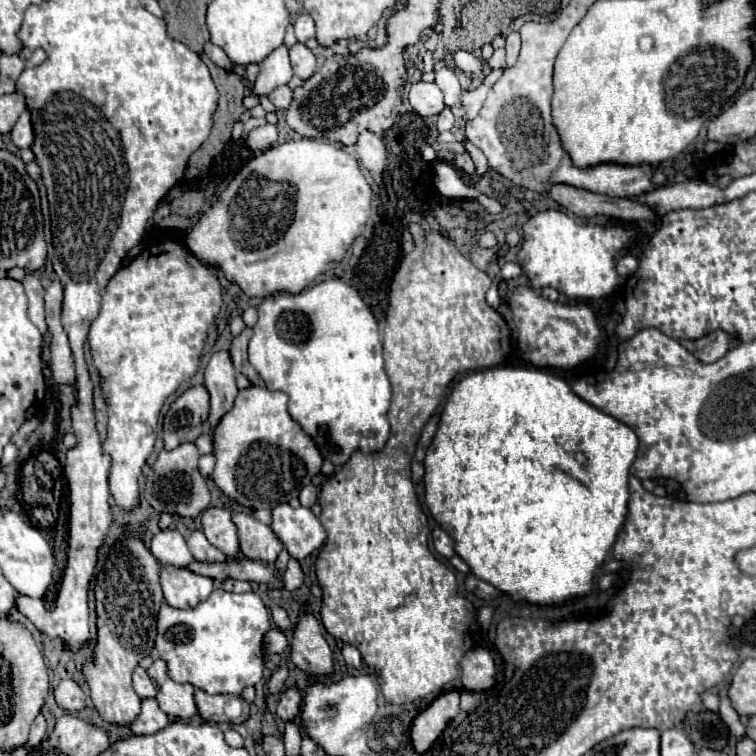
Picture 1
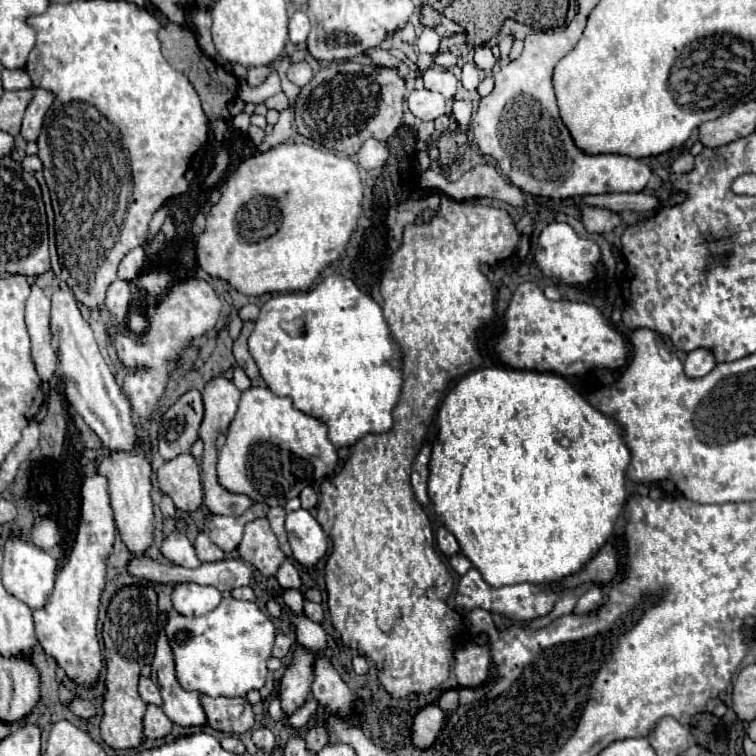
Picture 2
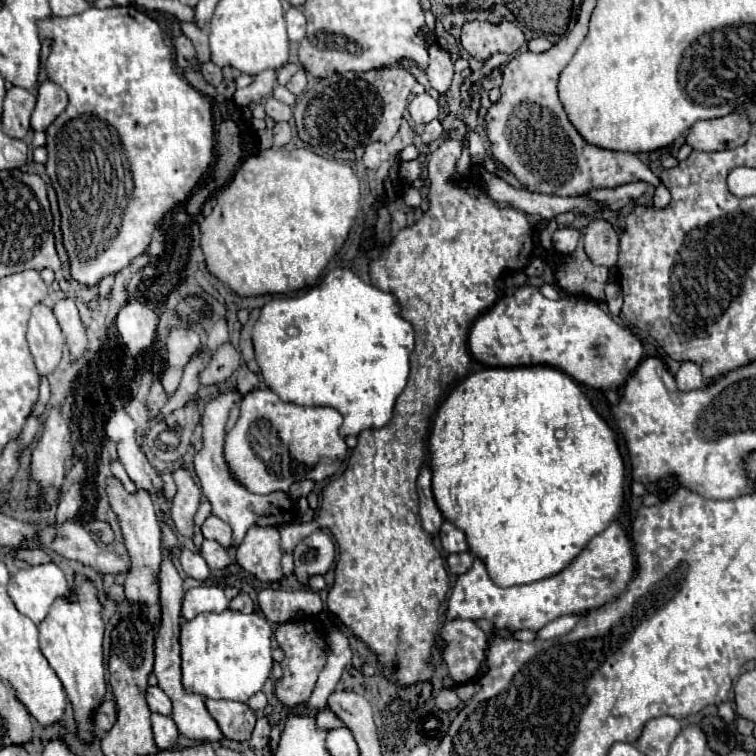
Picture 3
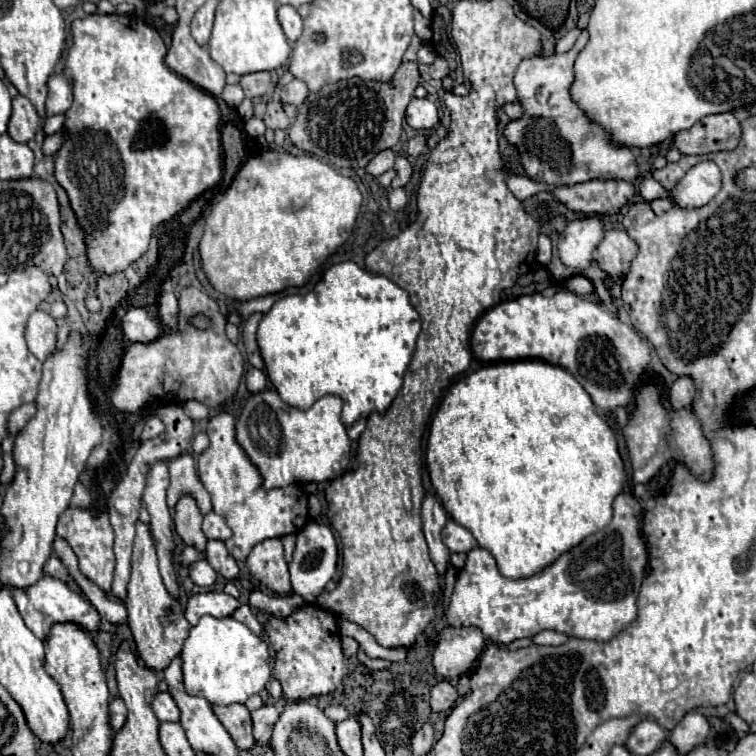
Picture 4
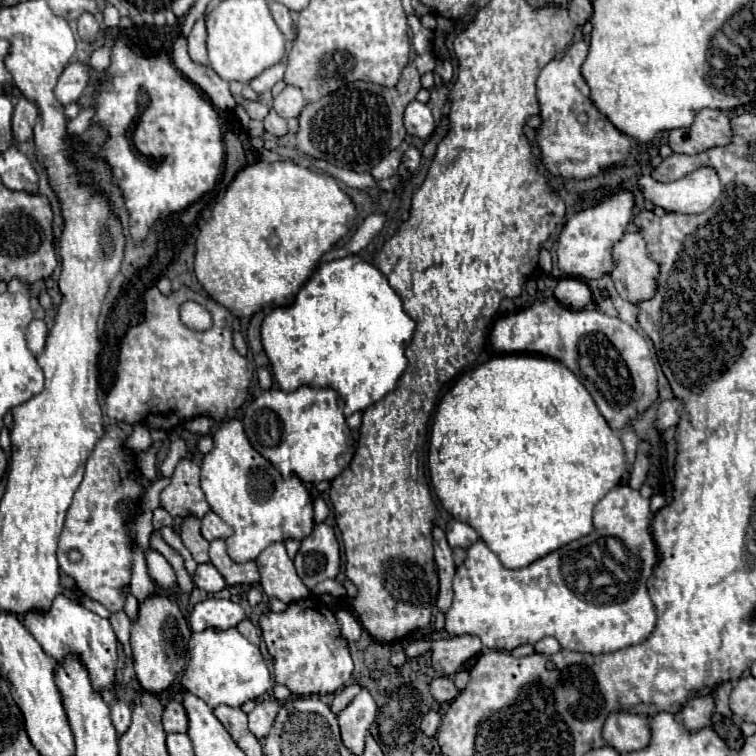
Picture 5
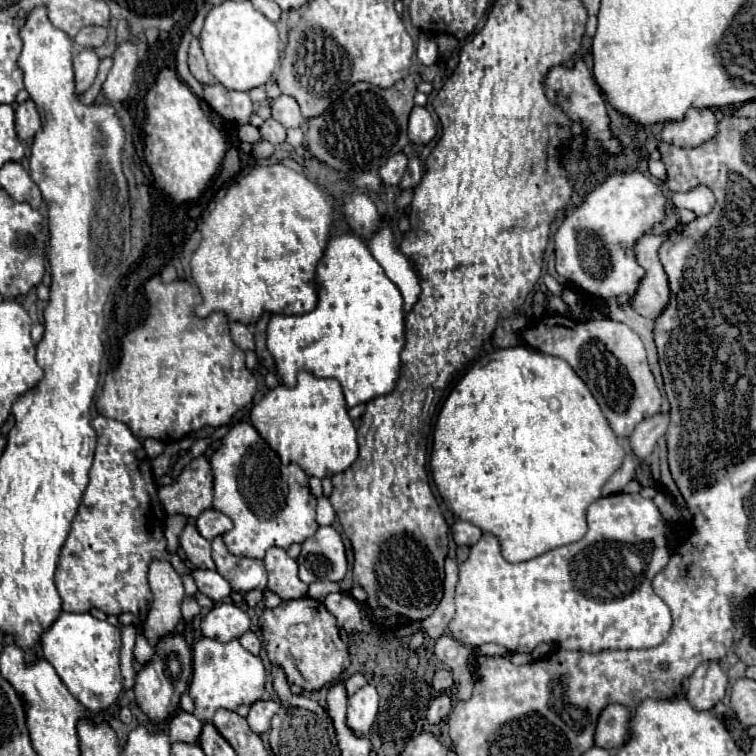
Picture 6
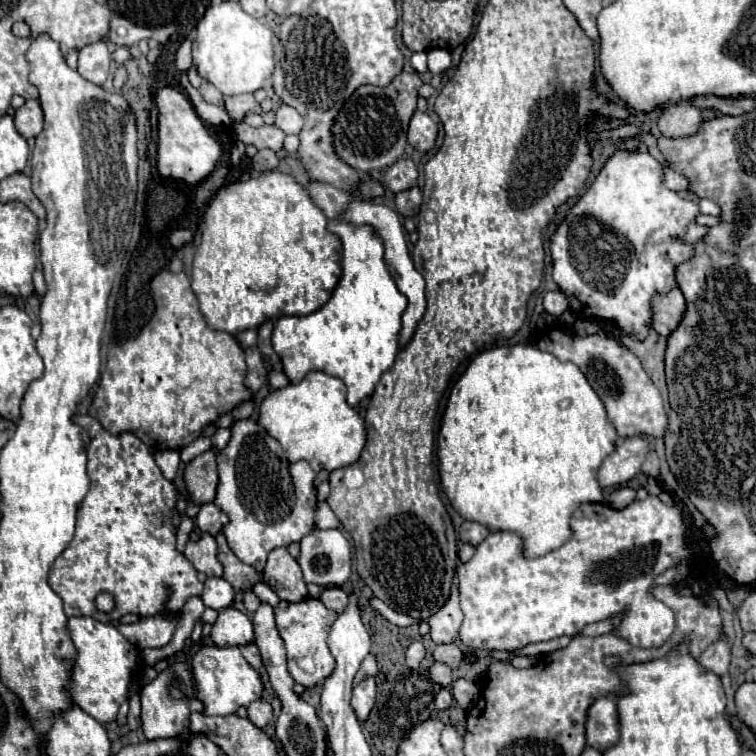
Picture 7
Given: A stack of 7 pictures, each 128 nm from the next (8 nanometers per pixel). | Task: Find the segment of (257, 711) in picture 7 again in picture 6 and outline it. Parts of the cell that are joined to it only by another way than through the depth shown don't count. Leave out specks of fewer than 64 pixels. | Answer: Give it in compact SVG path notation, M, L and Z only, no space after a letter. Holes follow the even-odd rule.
M258 700L258 702L254 702L252 708L250 708L250 714L246 718L250 728L256 734L266 732L270 728L270 720L278 712L278 708L280 708L280 702L274 702L274 700Z

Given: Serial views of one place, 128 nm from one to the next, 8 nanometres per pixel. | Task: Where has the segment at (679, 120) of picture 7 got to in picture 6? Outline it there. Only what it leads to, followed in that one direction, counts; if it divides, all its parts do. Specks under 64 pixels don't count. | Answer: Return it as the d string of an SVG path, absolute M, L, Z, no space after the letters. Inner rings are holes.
M690 108L682 122L666 122L662 140L680 148L696 148L712 140L718 132L716 114L710 108Z

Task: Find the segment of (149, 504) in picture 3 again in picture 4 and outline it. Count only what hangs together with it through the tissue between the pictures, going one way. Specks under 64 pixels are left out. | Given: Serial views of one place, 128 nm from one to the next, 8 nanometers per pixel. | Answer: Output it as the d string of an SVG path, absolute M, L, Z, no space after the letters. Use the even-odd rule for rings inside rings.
M142 520L136 522L136 538L132 550L132 574L128 582L128 596L126 596L126 610L128 610L128 624L134 632L134 640L138 646L138 656L154 670L164 670L174 656L180 654L184 640L188 638L188 620L184 618L182 606L168 596L168 590L162 584L162 576L158 572L158 558L156 546L150 534L150 526Z

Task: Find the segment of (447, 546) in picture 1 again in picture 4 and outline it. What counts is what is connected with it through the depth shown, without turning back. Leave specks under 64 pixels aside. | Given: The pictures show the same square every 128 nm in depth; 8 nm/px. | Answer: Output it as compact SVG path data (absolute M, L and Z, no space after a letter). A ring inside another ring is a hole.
M454 520L446 522L446 526L442 530L442 540L450 548L450 552L470 552L472 548L478 546L472 532L468 528L456 524Z

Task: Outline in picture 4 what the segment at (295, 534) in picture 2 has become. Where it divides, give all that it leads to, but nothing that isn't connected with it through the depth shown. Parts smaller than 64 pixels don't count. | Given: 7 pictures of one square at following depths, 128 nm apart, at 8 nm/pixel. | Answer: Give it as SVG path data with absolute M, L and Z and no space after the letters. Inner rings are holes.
M310 522L306 524L298 536L296 536L296 550L294 558L290 562L290 578L292 578L292 590L306 598L308 602L316 602L316 598L322 594L326 582L334 576L338 562L338 546L334 540L334 534L328 526Z

